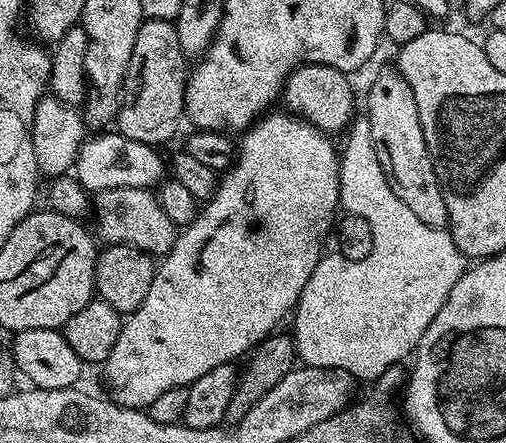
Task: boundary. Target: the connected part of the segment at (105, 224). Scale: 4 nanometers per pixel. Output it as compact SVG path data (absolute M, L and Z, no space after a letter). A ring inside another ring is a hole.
M126 187L125 189L105 189L93 199L93 231L104 244L124 243L141 249L152 257L162 257L170 253L175 244L177 226L166 215L159 204L156 192L145 187Z

